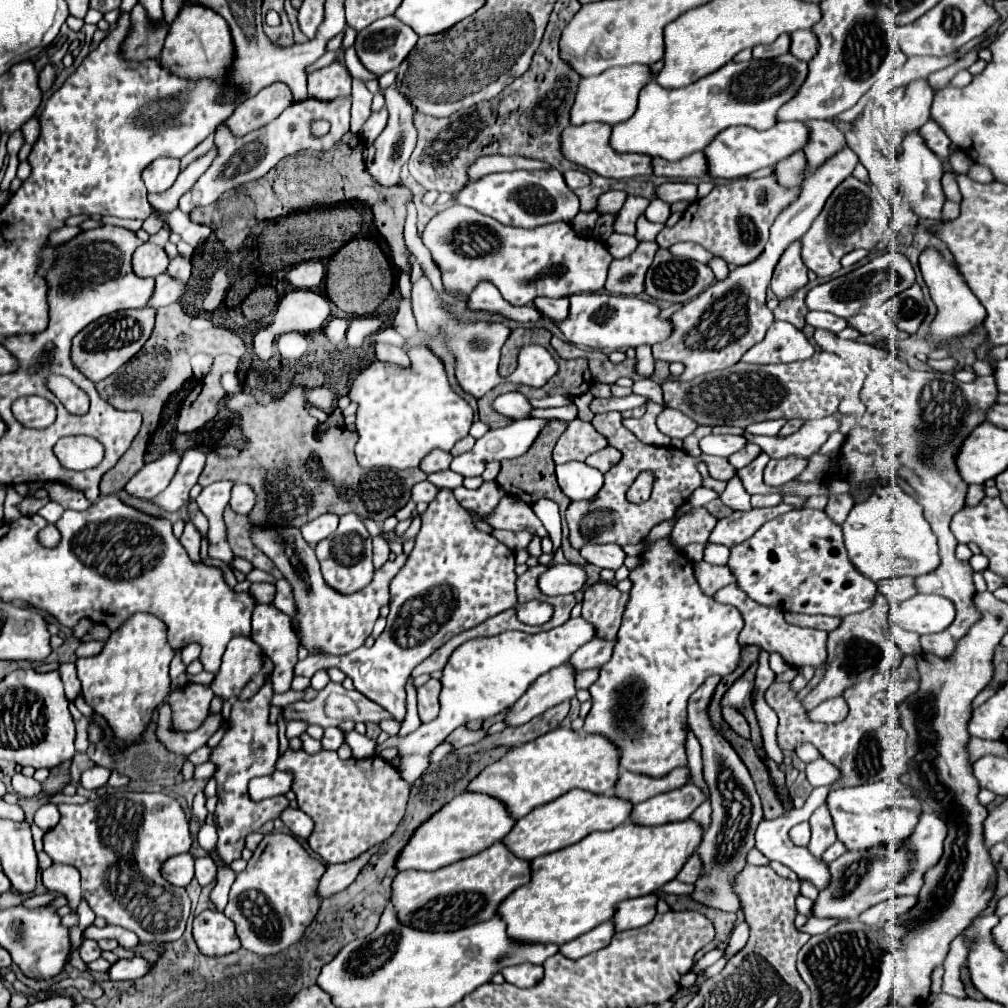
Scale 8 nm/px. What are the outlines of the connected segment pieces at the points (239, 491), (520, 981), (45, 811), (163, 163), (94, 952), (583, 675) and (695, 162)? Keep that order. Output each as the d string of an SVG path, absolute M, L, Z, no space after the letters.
M236 484L232 488L232 496L230 496L230 508L236 514L246 514L250 512L250 508L254 506L254 492L250 490L250 486L246 484Z
M524 962L524 964L514 964L514 966L504 968L502 974L504 974L506 982L510 982L510 984L520 986L520 988L530 988L542 980L544 968L530 964L530 962Z
M54 804L40 806L36 810L36 814L34 814L34 824L38 828L42 828L44 832L48 832L50 828L54 828L58 824L58 820L60 820L60 812L58 812L58 808Z
M158 158L154 160L152 164L148 164L144 170L142 170L142 182L146 184L148 192L164 192L168 190L178 172L180 172L180 160L176 158Z
M84 940L82 942L82 946L78 948L78 952L80 952L80 958L88 964L88 962L92 962L92 960L96 960L98 956L100 956L100 946L94 942L94 940Z
M594 668L584 670L580 672L580 674L577 674L575 678L576 689L589 689L589 687L598 679L599 671L599 668Z
M694 152L682 160L652 160L652 168L656 176L672 176L672 178L700 178L706 176L706 158L702 152Z

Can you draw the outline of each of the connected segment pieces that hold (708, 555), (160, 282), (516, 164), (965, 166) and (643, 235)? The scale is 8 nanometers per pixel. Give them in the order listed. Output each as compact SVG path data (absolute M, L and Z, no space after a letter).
M706 542L704 546L704 560L710 564L726 564L730 558L730 548L724 544Z
M168 274L156 276L154 292L152 292L152 298L148 300L146 306L150 306L150 308L160 308L160 306L178 302L180 296L184 294L184 290L186 290L186 284L180 284L180 282L172 280Z
M484 156L478 158L472 166L470 166L470 180L476 180L478 176L484 176L488 172L502 172L502 170L518 170L518 168L550 168L548 164L542 164L540 160L524 160L522 156Z
M960 149L952 152L949 162L955 172L962 174L967 174L972 165L972 163L970 163L972 160L970 160L968 155Z
M644 216L638 218L636 222L636 240L638 242L646 242L646 240L652 240L652 228L664 228L664 224L652 224L648 222Z

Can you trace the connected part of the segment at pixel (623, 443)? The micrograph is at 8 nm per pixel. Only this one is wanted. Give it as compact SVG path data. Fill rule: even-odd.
M606 412L606 414L596 414L592 420L592 426L606 436L610 446L618 448L622 452L622 460L610 468L604 474L604 486L600 492L590 498L590 500L574 500L570 502L566 510L566 520L570 528L570 544L574 548L582 548L586 544L638 544L644 540L644 536L660 522L670 520L676 510L688 502L690 494L700 486L700 472L698 464L704 462L708 466L708 472L716 480L730 480L734 476L734 468L728 464L726 458L720 456L690 456L680 448L674 446L650 446L640 442L624 424L622 424L622 414L620 412ZM642 470L652 470L656 476L652 496L644 504L632 504L626 500L626 492L636 480L636 476Z

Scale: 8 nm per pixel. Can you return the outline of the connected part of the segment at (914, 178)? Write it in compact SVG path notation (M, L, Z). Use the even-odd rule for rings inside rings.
M912 130L910 134L906 134L902 146L904 146L904 154L898 160L898 176L896 176L898 190L904 194L906 200L910 200L910 206L914 210L918 210L918 216L942 222L942 206L944 206L946 198L944 198L942 186L940 186L940 178L944 174L940 158L926 146L926 142L918 130Z

